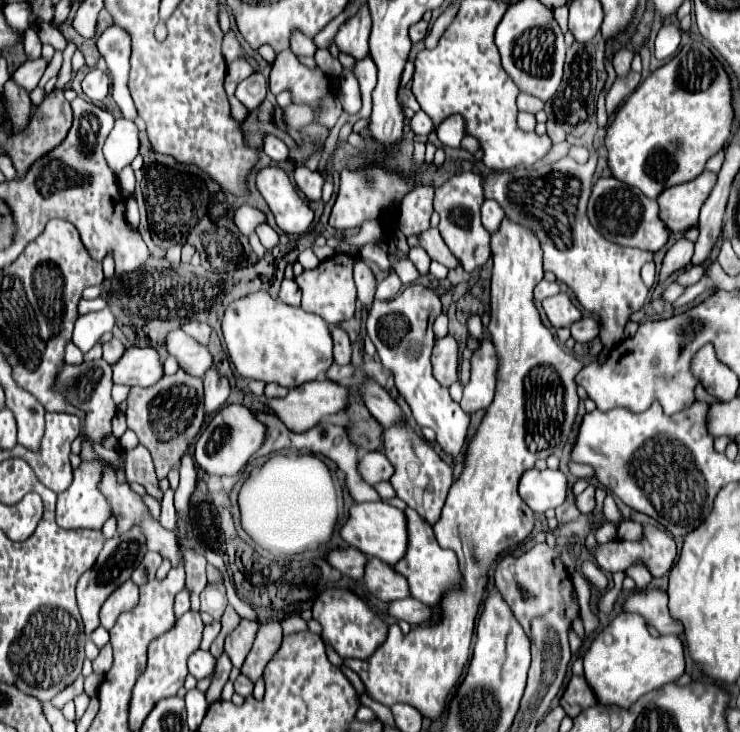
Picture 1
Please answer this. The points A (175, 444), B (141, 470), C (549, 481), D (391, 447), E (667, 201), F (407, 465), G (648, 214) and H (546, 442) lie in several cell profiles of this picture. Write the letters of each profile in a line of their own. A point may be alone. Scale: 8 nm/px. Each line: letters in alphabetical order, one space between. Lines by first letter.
A
B
C
D F
E
G
H

